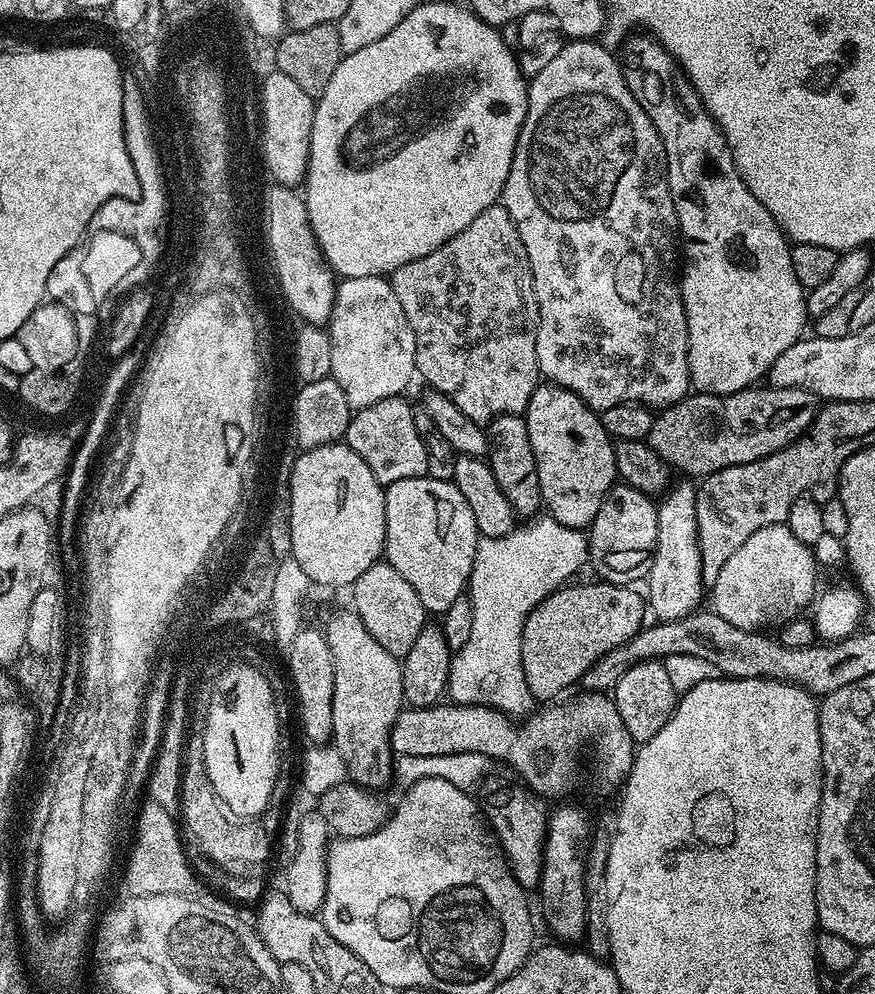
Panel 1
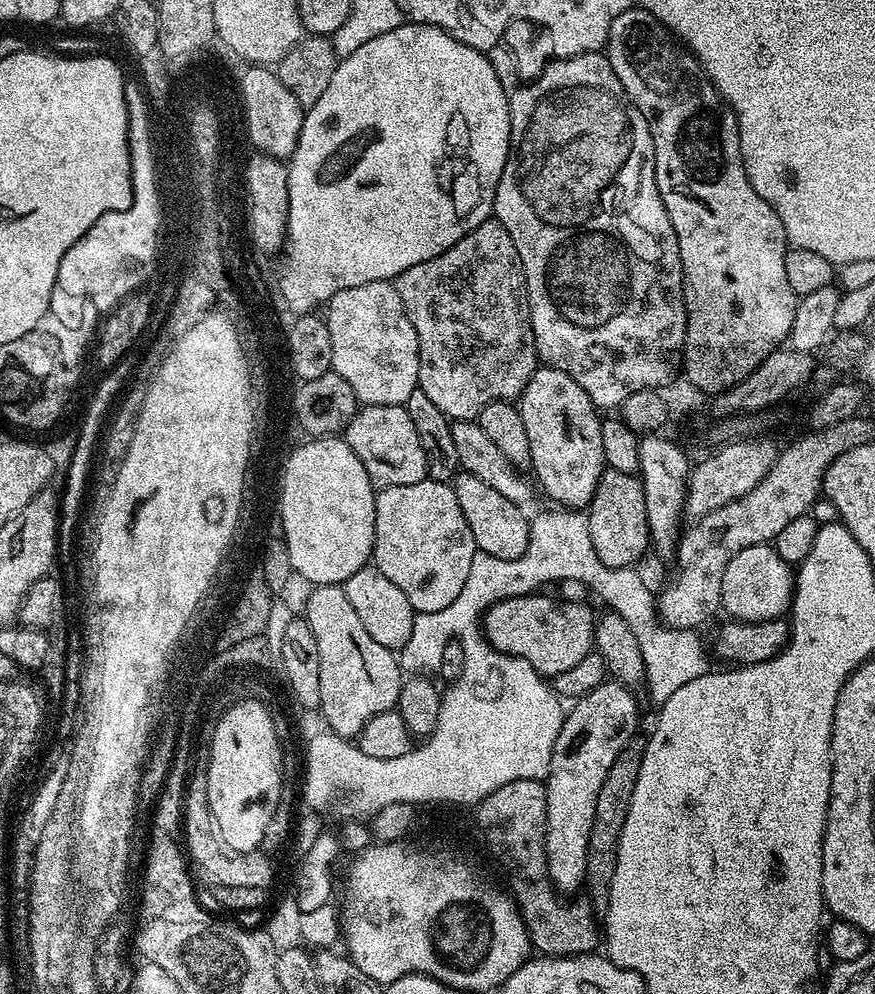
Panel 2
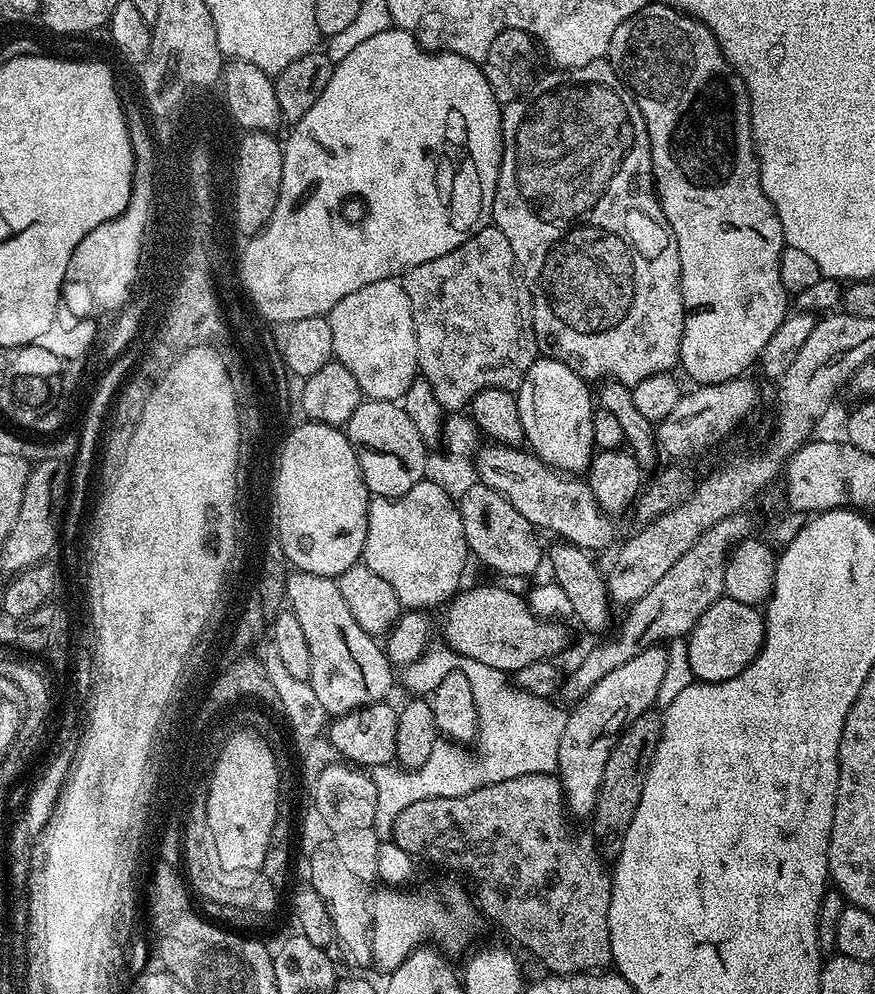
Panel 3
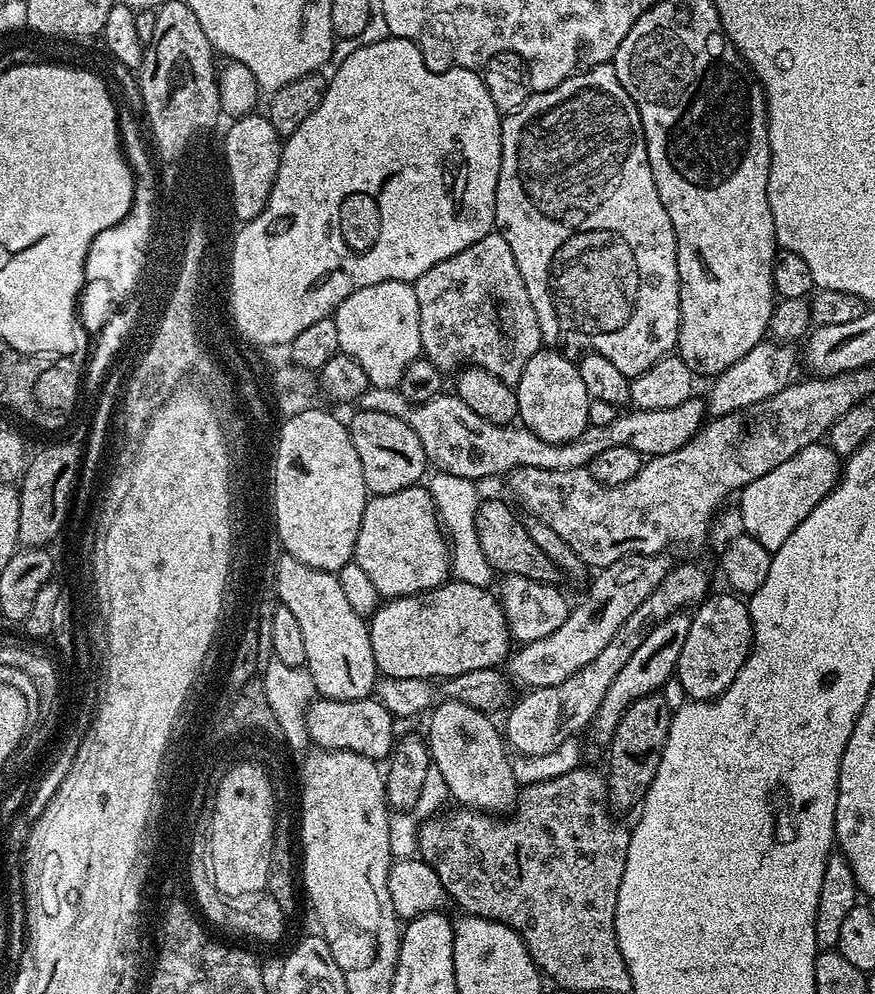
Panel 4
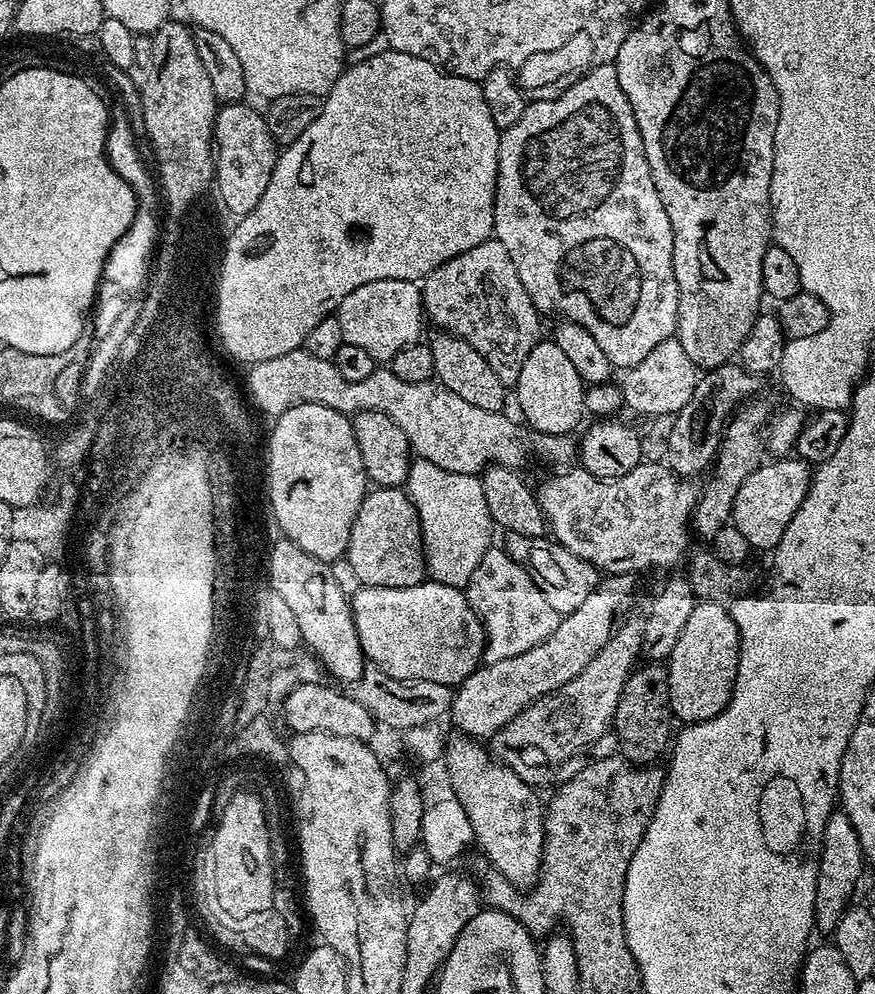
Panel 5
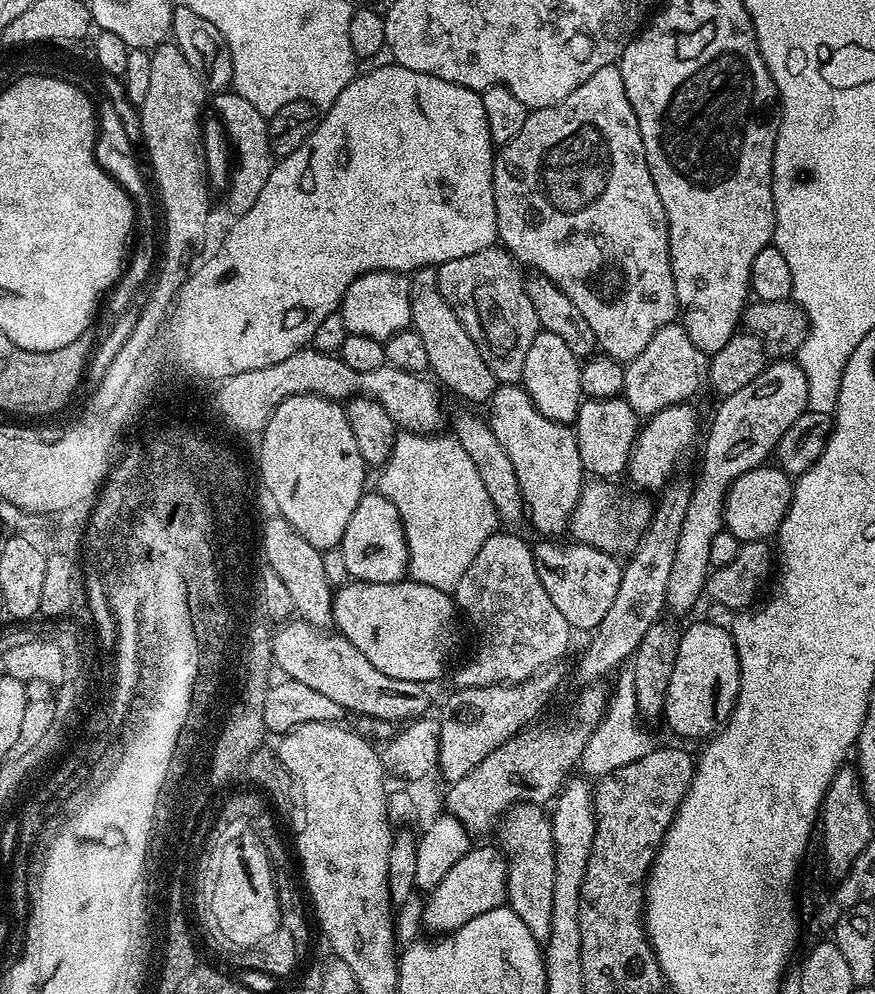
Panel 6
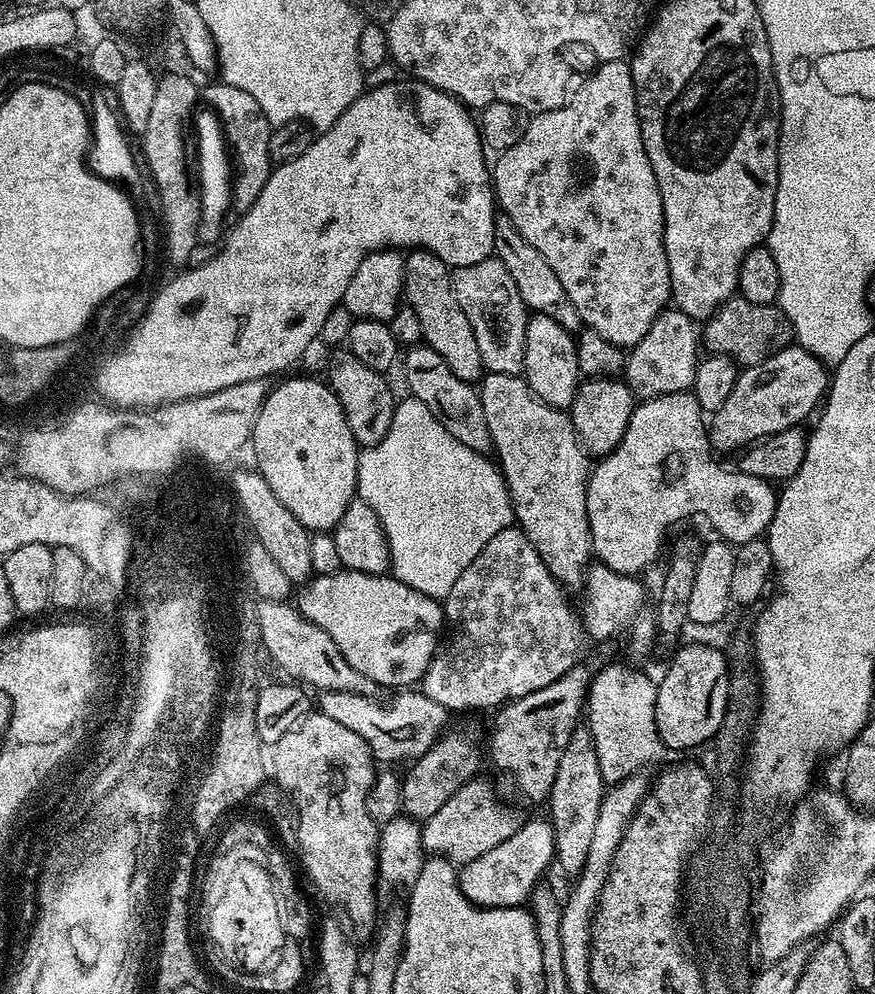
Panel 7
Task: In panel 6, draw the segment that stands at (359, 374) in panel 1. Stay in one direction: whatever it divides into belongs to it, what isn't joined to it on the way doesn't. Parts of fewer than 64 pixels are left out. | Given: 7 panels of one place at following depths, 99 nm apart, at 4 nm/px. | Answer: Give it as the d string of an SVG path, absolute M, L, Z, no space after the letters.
M367 272L348 287L338 311L349 333L385 341L411 325L411 289L411 279L403 272Z

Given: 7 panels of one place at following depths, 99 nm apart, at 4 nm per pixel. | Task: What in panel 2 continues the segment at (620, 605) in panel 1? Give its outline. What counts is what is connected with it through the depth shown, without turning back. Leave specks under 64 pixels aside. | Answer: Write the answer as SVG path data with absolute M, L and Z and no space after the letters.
M545 594L531 596L515 596L509 600L497 600L488 607L482 616L482 631L489 644L498 652L508 656L517 656L520 660L530 662L534 670L545 678L562 674L562 670L570 670L588 652L593 651L596 638L596 620L592 612L584 604L576 600L551 600Z

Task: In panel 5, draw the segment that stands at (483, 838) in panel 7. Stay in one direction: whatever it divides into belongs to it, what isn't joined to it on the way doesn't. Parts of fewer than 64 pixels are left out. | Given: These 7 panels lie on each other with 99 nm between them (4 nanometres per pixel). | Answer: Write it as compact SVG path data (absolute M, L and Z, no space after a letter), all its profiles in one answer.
M626 620L613 631L606 646L602 646L602 650L598 650L598 654L590 658L586 670L582 670L578 678L570 678L566 686L535 700L491 736L490 752L495 759L514 770L514 774L521 776L529 784L540 786L550 776L549 769L547 772L540 768L544 760L549 760L549 765L552 766L569 760L570 757L583 753L584 747L587 749L594 745L597 739L613 727L624 681L637 667L636 655L641 655L644 647L645 621Z

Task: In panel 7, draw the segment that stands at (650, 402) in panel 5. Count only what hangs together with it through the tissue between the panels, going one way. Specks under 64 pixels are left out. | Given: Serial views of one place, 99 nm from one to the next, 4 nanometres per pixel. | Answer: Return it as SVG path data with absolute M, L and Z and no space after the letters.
M669 306L654 318L650 330L637 344L633 344L626 356L622 373L633 397L641 401L662 394L687 392L691 389L696 365L702 356L702 336L697 321L692 320L675 306Z

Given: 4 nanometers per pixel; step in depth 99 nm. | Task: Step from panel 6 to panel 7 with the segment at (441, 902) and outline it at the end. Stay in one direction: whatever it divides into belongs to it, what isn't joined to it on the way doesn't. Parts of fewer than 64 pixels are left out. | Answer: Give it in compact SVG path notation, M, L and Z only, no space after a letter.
M525 819L522 827L510 834L506 842L459 869L460 889L465 898L478 908L518 908L529 903L532 891L543 881L540 879L544 871L553 867L555 858L556 839L551 819Z

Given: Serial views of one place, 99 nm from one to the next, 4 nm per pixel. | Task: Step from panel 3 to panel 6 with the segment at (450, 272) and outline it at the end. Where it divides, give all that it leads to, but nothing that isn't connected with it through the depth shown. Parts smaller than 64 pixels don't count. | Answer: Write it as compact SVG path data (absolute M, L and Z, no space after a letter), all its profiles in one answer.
M493 246L439 265L436 274L446 302L458 314L462 326L466 326L466 334L474 338L478 354L486 358L486 366L490 366L500 384L514 384L523 377L530 342L542 331L538 314L530 306L524 289L525 277L520 272L521 265L513 260L507 248Z

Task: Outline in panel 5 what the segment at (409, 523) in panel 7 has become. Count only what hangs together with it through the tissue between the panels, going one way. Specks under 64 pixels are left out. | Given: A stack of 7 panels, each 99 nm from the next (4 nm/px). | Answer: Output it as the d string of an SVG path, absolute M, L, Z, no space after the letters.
M416 458L408 468L406 491L420 519L427 575L446 586L467 589L470 574L482 562L482 554L494 544L494 525L490 510L486 510L480 476L454 474L442 470L442 466L434 466L434 462Z

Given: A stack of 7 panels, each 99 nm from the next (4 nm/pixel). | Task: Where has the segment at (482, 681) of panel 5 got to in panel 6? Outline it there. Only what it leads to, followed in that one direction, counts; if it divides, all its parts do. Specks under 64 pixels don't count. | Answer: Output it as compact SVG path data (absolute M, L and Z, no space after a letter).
M552 666L536 673L521 684L495 684L456 688L448 696L444 709L438 712L441 724L441 746L438 750L438 772L448 782L466 778L486 754L494 754L510 738L524 731L548 704L552 691L560 684L559 667Z

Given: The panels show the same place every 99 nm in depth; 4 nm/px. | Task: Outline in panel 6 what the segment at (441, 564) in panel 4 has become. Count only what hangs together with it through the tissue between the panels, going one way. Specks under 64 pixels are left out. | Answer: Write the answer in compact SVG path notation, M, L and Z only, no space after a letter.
M365 491L364 497L358 502L358 506L354 506L354 514L350 514L350 523L346 525L346 534L340 540L339 549L342 554L342 559L346 562L346 570L348 571L349 577L351 577L353 581L361 584L389 584L390 582L403 580L409 575L408 547L406 546L406 534L404 533L404 527L402 526L402 518L398 518L398 510L394 506L394 502L390 502L390 498L388 496L380 495L379 491Z

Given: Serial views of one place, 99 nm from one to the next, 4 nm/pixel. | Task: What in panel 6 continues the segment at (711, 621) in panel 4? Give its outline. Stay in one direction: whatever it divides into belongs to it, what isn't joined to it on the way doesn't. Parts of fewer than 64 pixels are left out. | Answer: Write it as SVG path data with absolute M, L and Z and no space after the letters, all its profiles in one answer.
M692 624L688 629L685 627L678 646L678 658L674 662L674 674L670 674L670 686L666 690L663 723L668 723L674 735L685 736L688 740L711 738L728 723L739 693L740 655L736 652L731 631L720 624Z

